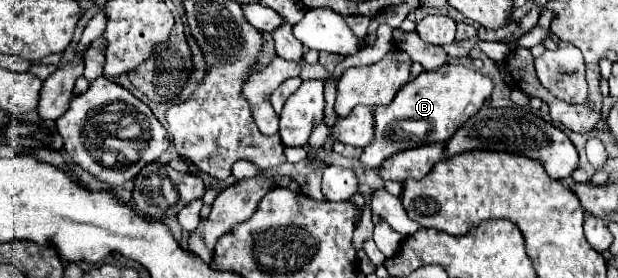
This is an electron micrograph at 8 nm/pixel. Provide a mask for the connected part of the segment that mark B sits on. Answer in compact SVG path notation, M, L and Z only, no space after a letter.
M444 65L438 71L420 73L396 93L390 105L374 107L376 137L370 145L364 147L360 163L376 169L384 159L394 153L448 141L448 137L452 137L464 121L480 111L492 89L494 83L490 77L464 65Z

